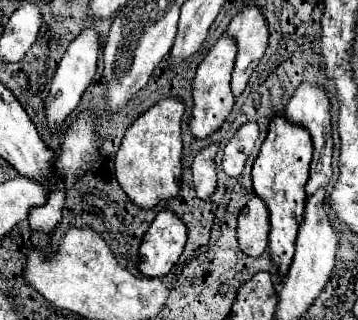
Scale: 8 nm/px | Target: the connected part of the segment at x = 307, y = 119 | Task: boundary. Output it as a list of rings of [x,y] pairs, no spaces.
[[[301,84],[293,98],[289,100],[287,104],[287,110],[285,110],[285,118],[291,122],[291,124],[297,124],[297,126],[303,126],[309,134],[311,134],[311,142],[313,142],[313,162],[311,162],[311,176],[309,176],[309,182],[305,186],[307,190],[307,196],[313,196],[319,188],[325,188],[331,180],[331,156],[333,156],[333,138],[331,138],[331,104],[329,104],[329,98],[325,94],[323,88],[317,88],[317,86],[311,86],[311,84]]]

